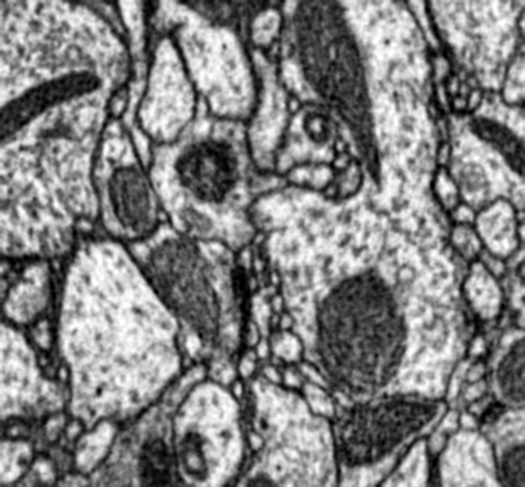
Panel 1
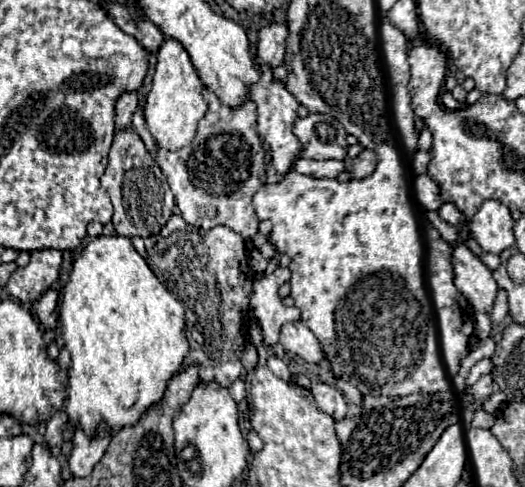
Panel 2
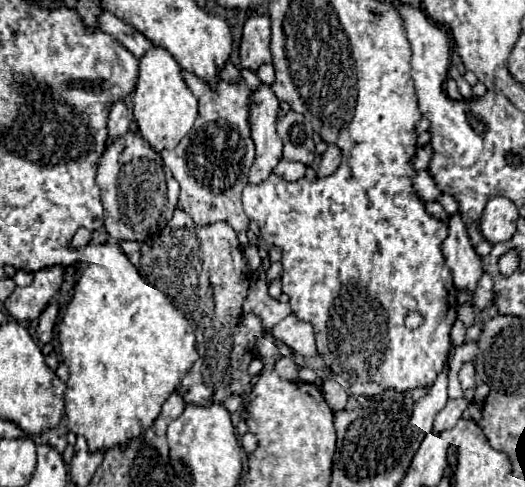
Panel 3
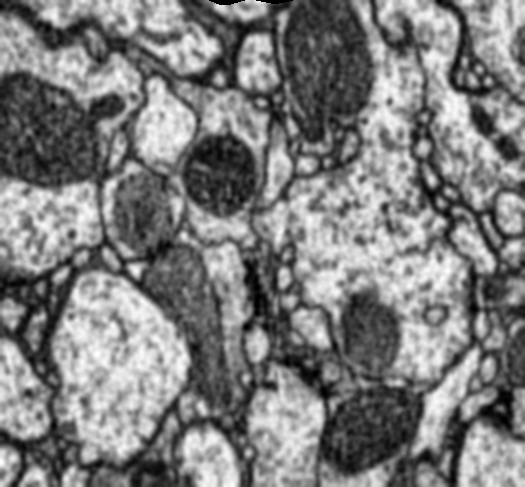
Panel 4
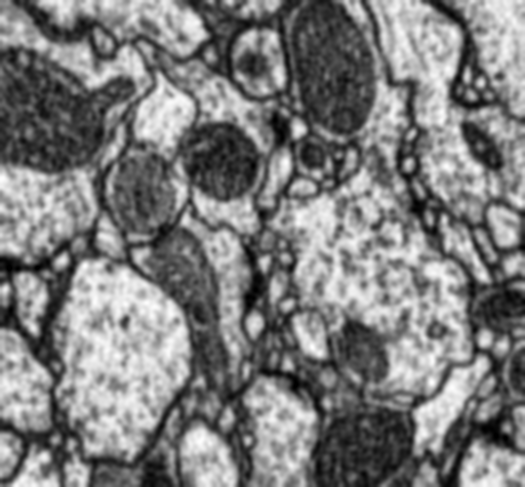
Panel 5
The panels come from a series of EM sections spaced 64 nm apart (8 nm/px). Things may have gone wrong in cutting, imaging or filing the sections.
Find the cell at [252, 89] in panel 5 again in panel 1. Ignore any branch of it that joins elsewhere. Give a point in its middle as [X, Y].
[265, 28]

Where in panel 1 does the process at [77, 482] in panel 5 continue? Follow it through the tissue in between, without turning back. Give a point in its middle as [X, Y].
[92, 449]

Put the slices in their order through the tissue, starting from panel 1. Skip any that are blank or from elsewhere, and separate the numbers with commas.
1, 2, 3, 4, 5

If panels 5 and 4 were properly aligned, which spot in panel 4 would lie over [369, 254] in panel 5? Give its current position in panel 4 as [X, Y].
[375, 241]

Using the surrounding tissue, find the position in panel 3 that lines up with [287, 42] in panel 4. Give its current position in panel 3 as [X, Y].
[283, 27]

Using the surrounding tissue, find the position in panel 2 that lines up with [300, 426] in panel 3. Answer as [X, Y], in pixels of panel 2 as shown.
[300, 431]

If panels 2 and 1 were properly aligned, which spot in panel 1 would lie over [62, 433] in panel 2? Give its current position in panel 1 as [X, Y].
[61, 438]

